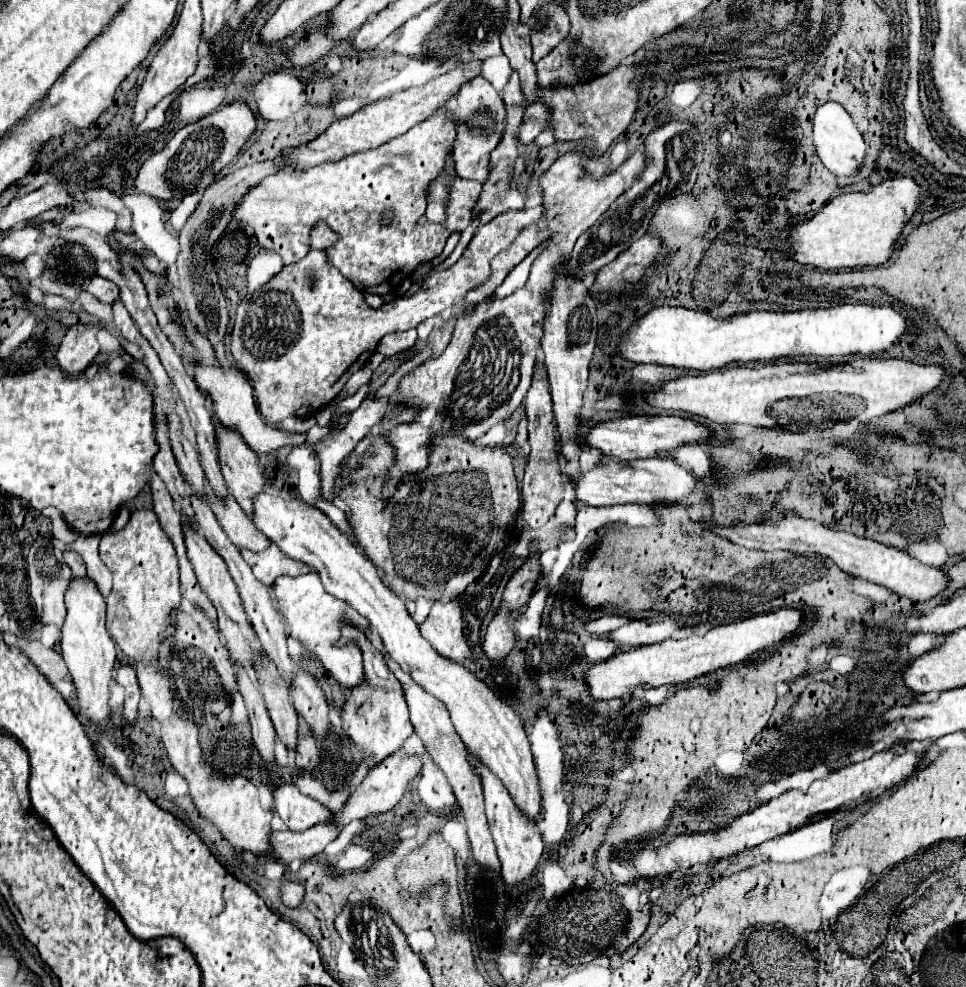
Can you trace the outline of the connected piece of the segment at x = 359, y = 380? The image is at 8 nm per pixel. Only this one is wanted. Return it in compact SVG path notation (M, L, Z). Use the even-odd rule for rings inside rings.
M360 368L358 372L354 372L354 374L350 376L350 380L346 382L346 386L342 388L342 392L338 394L338 400L346 398L346 396L352 396L362 384L366 384L366 382L370 380L370 376L372 376L372 370L370 370L370 368Z

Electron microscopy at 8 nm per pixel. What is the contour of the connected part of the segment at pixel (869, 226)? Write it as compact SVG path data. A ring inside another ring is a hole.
M908 176L890 178L870 192L844 194L830 200L810 220L790 228L790 254L802 264L820 270L846 270L856 266L878 266L892 258L898 240L920 210L926 190Z

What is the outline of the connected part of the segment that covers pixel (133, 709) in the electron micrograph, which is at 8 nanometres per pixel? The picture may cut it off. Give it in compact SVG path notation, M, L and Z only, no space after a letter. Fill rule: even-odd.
M120 666L116 670L116 682L124 688L126 700L124 700L124 718L128 722L136 720L136 712L138 712L138 702L140 702L140 686L138 686L138 678L132 666Z

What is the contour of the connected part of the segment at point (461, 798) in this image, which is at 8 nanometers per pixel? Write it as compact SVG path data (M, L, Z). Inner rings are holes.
M374 634L370 636L372 644L384 654L386 658L386 664L390 668L390 672L394 672L394 676L402 682L402 688L404 688L404 696L406 696L406 702L408 702L408 710L410 710L410 720L416 728L416 734L422 738L428 754L432 756L432 760L436 762L436 766L444 772L444 776L448 778L450 786L454 788L454 794L458 798L458 804L462 808L462 814L466 818L466 826L468 826L468 838L470 838L470 844L472 844L472 854L474 854L474 860L478 862L478 866L482 866L484 870L492 870L496 874L500 874L500 860L496 856L496 846L494 846L494 840L492 840L492 834L488 830L488 822L486 822L486 814L484 814L484 794L482 794L482 788L480 788L480 776L476 776L476 772L472 772L472 764L468 764L468 752L466 752L466 746L464 742L460 740L458 732L454 730L452 722L450 722L450 716L448 716L448 710L444 708L444 704L440 700L436 700L432 694L428 694L422 686L418 686L406 672L402 672L384 652L382 648L382 642L380 638Z

